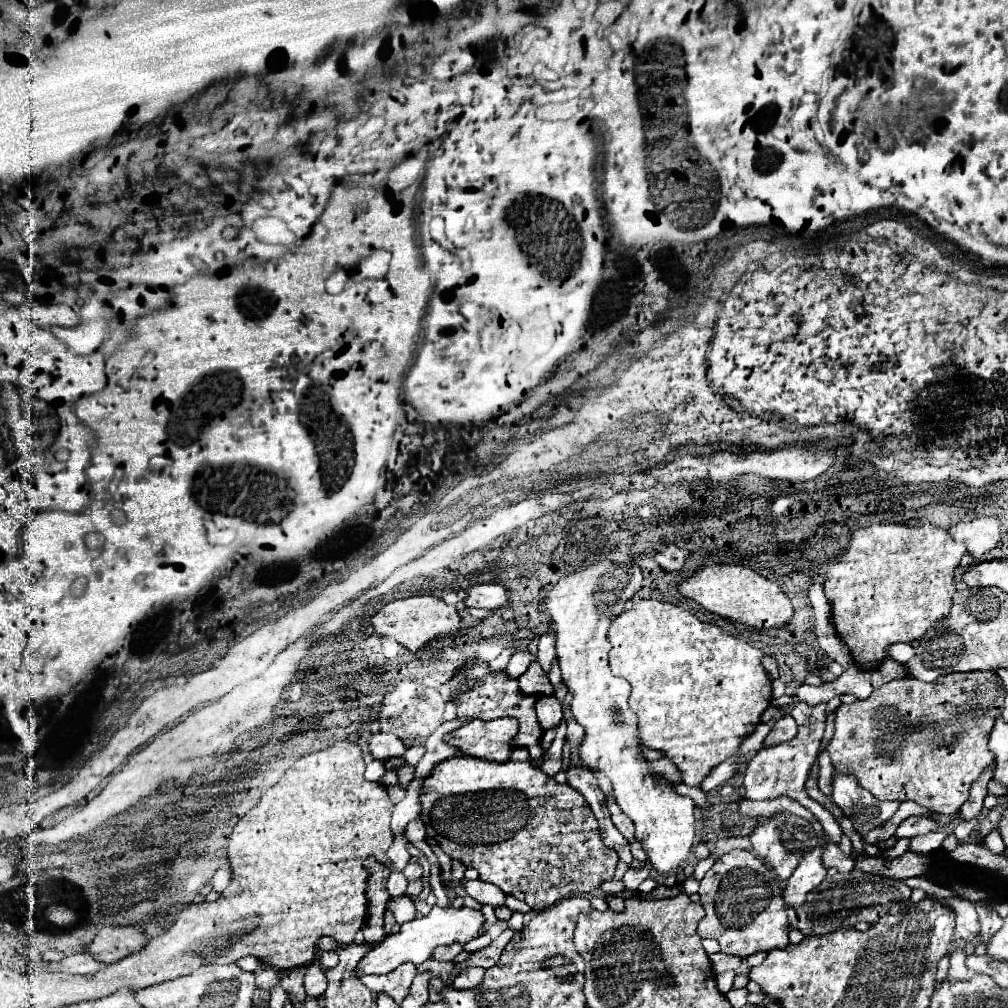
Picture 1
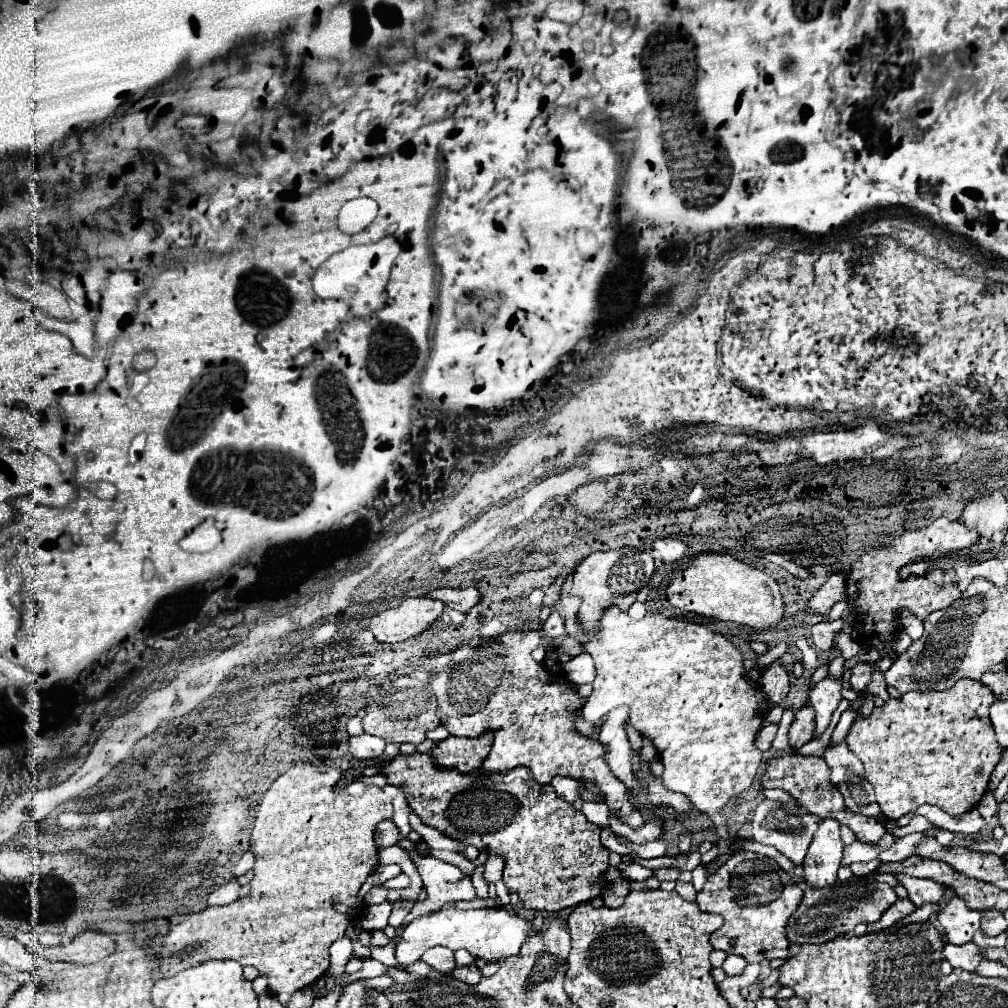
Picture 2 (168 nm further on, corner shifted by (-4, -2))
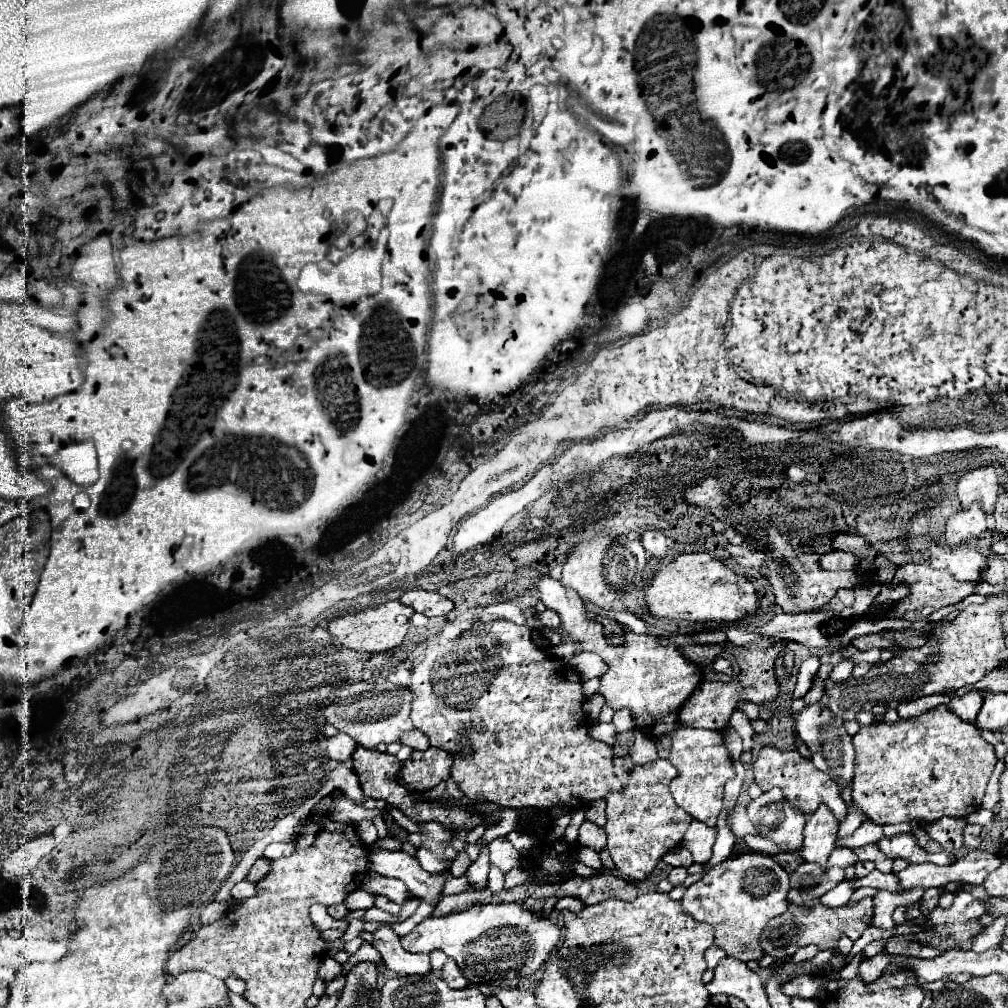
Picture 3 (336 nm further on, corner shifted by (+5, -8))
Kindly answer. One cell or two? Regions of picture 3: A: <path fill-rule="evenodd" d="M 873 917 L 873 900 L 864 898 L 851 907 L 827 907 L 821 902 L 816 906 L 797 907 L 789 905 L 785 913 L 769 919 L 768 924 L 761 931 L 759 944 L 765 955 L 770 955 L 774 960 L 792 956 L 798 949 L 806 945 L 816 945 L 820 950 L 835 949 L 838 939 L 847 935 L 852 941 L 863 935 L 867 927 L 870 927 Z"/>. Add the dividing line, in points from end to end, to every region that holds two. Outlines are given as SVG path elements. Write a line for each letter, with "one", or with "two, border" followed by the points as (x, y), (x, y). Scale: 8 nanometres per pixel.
A: one

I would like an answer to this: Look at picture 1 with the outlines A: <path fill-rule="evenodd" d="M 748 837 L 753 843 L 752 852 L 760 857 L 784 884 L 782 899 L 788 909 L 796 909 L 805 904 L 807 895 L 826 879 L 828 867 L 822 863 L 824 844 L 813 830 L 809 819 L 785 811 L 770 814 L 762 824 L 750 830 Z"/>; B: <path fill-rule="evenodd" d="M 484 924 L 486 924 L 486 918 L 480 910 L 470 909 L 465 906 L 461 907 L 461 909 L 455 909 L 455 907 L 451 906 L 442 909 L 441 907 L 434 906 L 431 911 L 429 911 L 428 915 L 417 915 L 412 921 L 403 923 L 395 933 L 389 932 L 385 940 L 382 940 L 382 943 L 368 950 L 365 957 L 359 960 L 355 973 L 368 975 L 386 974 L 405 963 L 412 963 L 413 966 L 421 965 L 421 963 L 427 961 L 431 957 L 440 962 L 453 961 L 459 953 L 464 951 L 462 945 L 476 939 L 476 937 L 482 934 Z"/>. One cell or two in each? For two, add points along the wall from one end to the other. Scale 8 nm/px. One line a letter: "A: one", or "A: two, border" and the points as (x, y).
A: two, border (820, 843), (798, 862), (784, 884)
B: two, border (461, 946), (457, 942), (437, 946), (432, 951), (432, 956)

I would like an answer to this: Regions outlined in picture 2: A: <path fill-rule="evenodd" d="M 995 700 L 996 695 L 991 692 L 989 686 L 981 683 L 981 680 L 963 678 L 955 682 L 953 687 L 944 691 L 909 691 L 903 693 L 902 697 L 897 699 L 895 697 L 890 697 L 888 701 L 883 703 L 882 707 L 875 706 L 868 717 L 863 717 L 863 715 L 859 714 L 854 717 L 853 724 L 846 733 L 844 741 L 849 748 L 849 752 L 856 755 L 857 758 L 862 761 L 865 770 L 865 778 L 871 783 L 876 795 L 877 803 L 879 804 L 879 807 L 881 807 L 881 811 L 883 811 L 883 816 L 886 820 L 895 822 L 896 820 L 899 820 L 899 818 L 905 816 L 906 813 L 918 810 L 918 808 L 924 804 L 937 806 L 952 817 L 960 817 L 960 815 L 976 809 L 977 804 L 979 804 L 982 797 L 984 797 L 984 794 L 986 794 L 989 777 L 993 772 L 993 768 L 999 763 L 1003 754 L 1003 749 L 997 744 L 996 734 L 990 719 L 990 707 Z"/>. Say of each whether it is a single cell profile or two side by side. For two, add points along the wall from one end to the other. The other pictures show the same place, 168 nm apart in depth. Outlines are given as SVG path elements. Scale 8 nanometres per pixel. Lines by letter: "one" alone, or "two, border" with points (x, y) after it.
A: one

